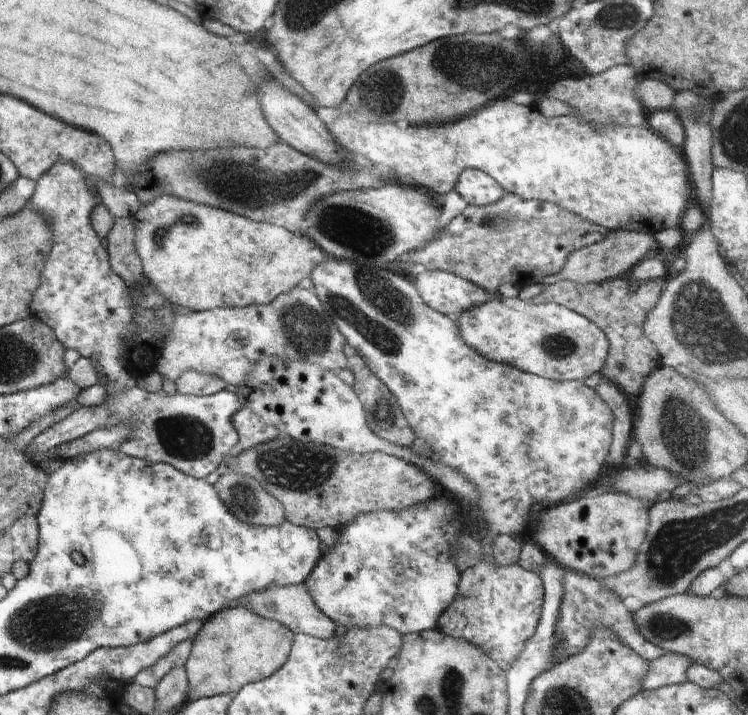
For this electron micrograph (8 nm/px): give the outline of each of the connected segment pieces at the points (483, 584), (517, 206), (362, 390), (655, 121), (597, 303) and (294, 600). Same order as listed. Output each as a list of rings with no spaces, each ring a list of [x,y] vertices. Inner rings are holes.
[[[478,563],[461,572],[457,596],[438,619],[438,631],[447,637],[463,638],[480,647],[505,671],[534,636],[545,599],[544,585],[539,574],[519,564],[503,567]]]
[[[505,192],[494,204],[467,205],[462,214],[443,227],[438,238],[422,250],[406,253],[399,259],[404,262],[404,269],[424,266],[428,270],[450,271],[498,295],[501,283],[510,283],[519,290],[530,283],[542,283],[543,278],[562,270],[573,251],[590,247],[608,234],[606,227],[583,219],[559,204],[523,199]]]
[[[347,346],[345,353],[349,360],[346,368],[351,368],[352,372],[356,374],[354,390],[356,390],[356,394],[361,398],[362,404],[365,406],[367,425],[383,439],[403,447],[411,447],[413,442],[417,440],[417,436],[410,428],[406,417],[402,414],[394,393],[390,392],[383,382],[376,378],[375,374],[372,374],[366,359],[362,358],[362,355],[359,355],[357,350],[354,350],[352,346]]]
[[[674,108],[660,109],[651,113],[648,126],[652,131],[666,139],[678,152],[685,144],[685,130]]]
[[[623,277],[594,284],[562,281],[548,285],[545,292],[532,298],[532,302],[556,303],[592,321],[606,335],[609,351],[602,368],[599,370],[604,380],[616,385],[630,396],[639,396],[645,378],[662,365],[660,353],[643,331],[648,313],[658,302],[664,291],[665,280],[648,279],[642,281],[638,290],[629,291],[629,280]]]
[[[272,585],[260,593],[254,593],[245,597],[244,602],[238,604],[248,605],[264,618],[275,620],[285,627],[288,627],[293,633],[308,635],[319,639],[332,639],[335,636],[337,624],[328,618],[314,604],[312,597],[308,594],[306,587],[302,585],[290,585],[288,587]]]

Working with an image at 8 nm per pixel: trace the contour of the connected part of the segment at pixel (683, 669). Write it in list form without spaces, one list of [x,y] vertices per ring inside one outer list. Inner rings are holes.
[[[664,653],[660,658],[648,661],[647,671],[641,676],[641,688],[652,690],[685,683],[688,681],[687,671],[693,664],[689,656]]]

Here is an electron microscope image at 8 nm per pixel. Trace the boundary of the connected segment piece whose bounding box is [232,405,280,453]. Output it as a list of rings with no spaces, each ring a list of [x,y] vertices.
[[[246,405],[232,419],[239,436],[235,452],[244,452],[280,436],[277,428],[272,425],[265,425]]]

